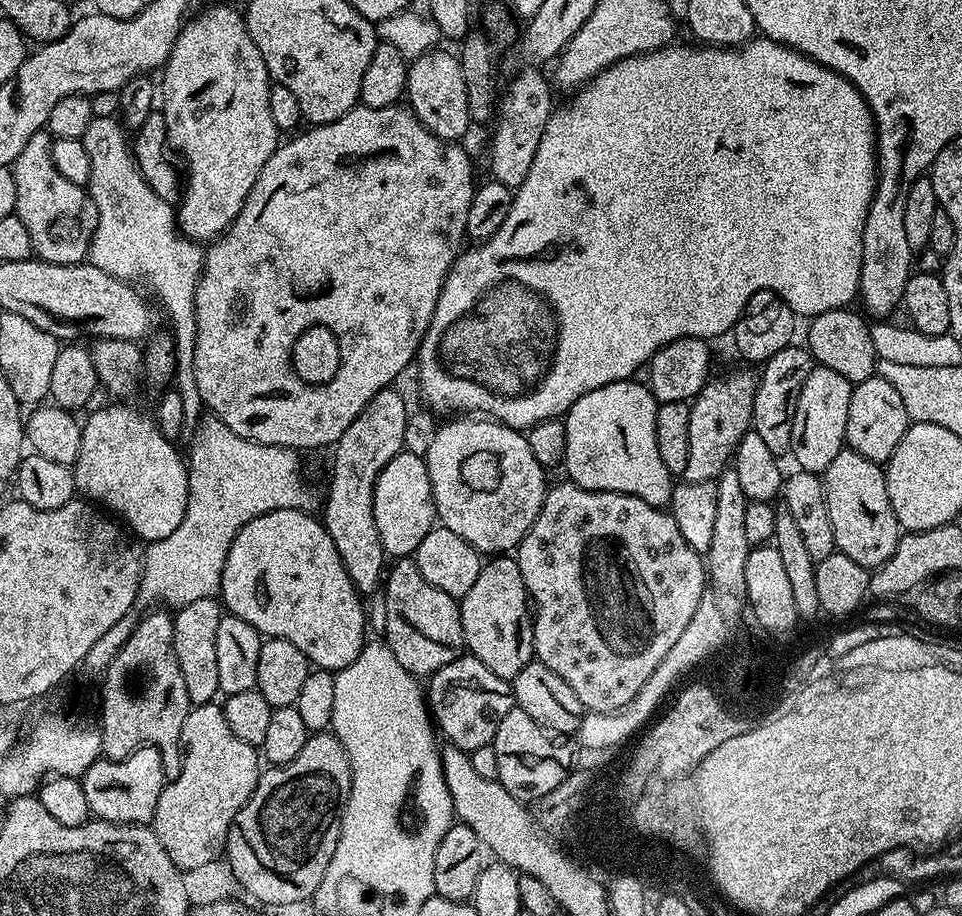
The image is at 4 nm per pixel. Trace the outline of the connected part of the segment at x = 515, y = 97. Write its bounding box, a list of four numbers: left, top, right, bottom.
[491,67,553,189]

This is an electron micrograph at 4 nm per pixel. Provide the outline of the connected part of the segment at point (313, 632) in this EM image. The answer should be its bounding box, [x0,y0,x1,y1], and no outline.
[219,508,366,670]

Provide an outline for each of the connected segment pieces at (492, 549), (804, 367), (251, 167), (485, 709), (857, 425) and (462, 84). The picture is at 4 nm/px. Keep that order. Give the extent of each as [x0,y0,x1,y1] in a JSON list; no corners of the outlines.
[[426,418,546,554],[751,346,814,458],[162,4,278,242],[426,654,514,754],[846,374,909,465],[406,51,470,142]]

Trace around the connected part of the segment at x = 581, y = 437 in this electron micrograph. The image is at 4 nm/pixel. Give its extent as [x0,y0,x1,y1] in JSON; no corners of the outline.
[563,378,674,508]

